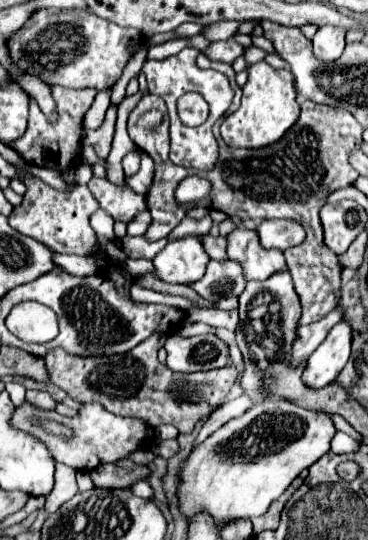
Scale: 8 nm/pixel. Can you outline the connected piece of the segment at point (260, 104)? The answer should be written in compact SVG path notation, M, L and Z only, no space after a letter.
M265 61L248 67L248 81L242 88L240 109L230 113L220 131L228 147L264 147L280 139L298 119L300 107L296 103L294 75L286 69L275 69Z

